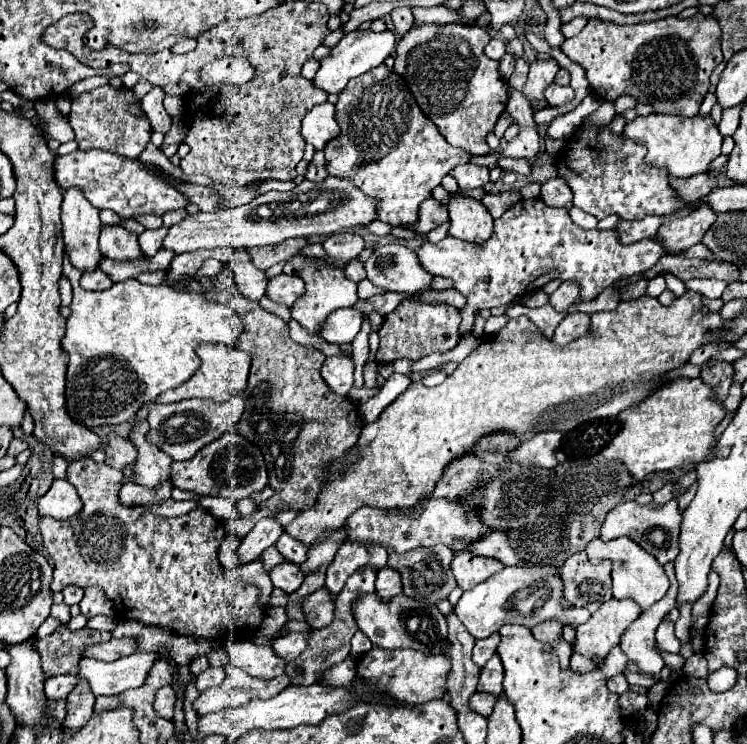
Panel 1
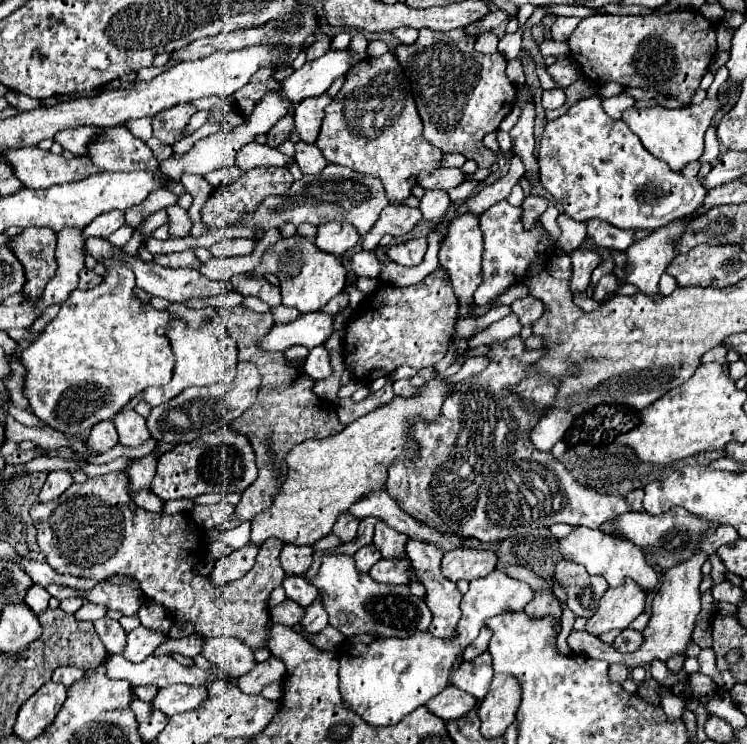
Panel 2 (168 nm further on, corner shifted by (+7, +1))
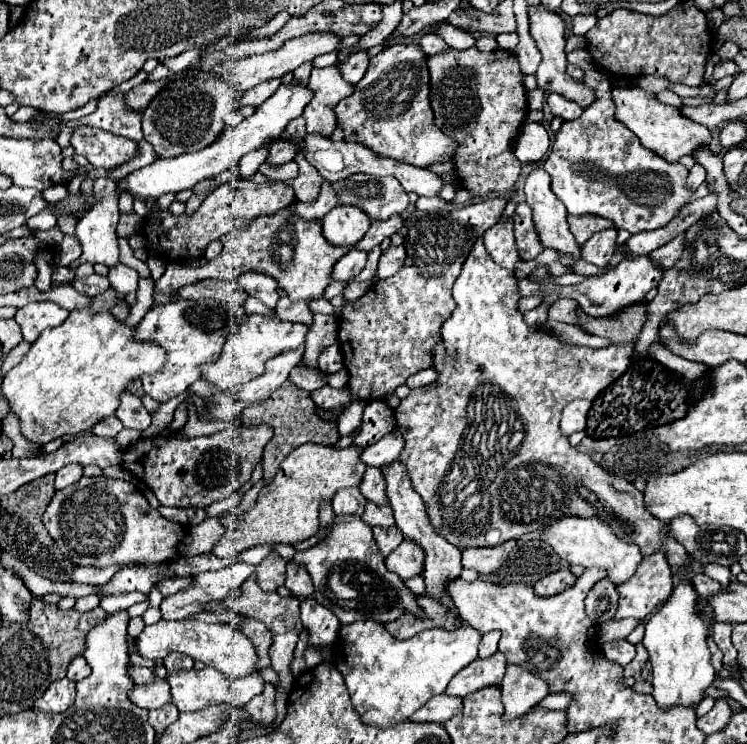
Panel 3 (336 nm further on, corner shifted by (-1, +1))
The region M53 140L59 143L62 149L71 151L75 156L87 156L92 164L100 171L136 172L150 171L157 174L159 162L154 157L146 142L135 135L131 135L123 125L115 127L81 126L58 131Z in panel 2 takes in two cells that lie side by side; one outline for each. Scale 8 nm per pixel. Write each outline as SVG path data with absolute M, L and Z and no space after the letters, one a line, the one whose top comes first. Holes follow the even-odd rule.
M123 125L100 128L99 133L91 139L91 143L87 146L87 157L100 171L150 171L151 174L157 174L159 165L146 142L138 139L135 135L131 135L128 128Z
M81 126L58 131L53 140L59 143L62 149L71 151L75 156L87 156L87 146L91 139L99 133L101 127Z

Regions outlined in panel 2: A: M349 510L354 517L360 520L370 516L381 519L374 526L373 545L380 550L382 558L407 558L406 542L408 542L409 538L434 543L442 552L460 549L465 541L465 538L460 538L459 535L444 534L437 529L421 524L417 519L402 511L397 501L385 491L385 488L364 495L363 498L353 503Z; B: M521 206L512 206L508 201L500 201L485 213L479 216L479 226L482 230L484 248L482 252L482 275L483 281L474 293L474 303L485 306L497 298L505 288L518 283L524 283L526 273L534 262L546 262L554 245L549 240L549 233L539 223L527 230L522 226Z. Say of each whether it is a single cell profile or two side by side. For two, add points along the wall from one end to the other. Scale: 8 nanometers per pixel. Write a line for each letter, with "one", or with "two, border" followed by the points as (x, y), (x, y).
A: two, border (381, 520), (395, 528), (409, 537)
B: one

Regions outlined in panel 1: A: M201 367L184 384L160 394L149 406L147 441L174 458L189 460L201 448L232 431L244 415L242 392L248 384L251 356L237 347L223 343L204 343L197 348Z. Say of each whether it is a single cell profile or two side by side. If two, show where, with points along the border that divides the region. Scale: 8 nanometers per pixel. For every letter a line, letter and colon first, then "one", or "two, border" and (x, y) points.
A: two, border (241, 395), (233, 395), (219, 404), (201, 397), (180, 399), (170, 403), (156, 402)

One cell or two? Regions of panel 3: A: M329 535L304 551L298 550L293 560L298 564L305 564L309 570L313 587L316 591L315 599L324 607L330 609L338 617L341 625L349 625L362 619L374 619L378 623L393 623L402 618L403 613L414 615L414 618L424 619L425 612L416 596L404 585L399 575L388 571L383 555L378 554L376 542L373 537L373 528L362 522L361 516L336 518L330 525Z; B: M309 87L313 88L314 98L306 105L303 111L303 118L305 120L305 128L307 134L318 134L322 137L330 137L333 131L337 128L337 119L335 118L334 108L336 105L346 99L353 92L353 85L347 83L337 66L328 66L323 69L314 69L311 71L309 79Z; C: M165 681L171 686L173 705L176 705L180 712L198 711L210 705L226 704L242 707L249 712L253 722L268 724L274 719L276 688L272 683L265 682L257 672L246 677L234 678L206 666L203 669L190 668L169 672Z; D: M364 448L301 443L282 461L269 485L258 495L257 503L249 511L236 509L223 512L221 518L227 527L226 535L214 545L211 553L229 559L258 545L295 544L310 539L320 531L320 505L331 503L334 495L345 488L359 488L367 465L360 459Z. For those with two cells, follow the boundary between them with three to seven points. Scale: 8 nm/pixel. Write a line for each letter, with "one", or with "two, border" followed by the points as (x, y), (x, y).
A: one
B: one
C: two, border (265, 682), (262, 690), (242, 707)
D: one

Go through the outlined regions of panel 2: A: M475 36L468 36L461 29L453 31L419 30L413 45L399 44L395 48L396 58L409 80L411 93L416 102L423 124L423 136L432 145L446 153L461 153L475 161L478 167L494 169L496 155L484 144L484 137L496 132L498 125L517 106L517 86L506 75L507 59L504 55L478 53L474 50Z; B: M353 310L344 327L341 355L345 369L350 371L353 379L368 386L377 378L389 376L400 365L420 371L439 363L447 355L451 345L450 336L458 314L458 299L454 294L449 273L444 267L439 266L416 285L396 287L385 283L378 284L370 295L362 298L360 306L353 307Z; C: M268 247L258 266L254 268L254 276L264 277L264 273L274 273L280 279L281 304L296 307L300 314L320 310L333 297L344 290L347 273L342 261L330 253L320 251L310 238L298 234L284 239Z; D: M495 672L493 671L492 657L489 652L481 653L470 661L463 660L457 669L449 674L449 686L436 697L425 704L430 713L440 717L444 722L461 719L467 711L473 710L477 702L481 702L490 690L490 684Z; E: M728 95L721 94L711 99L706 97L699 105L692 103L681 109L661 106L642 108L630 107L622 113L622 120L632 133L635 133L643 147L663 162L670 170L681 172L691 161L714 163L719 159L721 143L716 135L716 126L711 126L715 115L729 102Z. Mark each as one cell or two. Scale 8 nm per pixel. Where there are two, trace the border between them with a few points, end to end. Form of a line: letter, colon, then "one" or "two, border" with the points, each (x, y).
A: one
B: one
C: one
D: two, border (449, 686), (456, 686), (468, 692), (477, 701)
E: two, border (710, 125), (704, 133), (704, 148), (697, 160)

